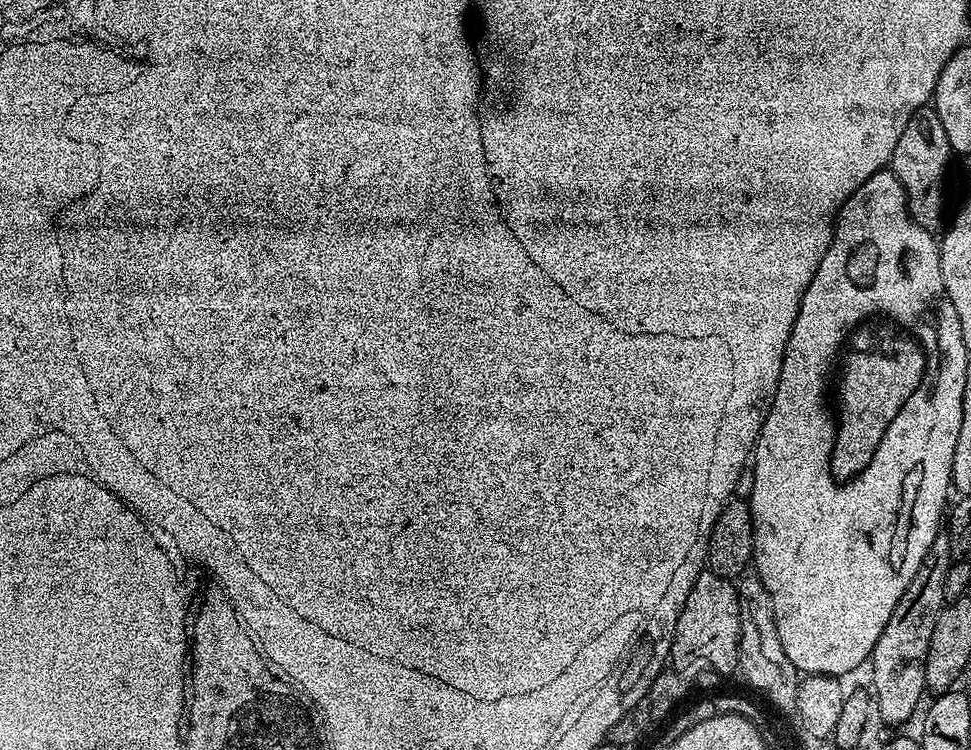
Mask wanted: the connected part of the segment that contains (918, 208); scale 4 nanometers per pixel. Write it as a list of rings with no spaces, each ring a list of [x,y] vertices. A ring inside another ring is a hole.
[[[935,114],[924,115],[917,115],[916,119],[906,126],[906,130],[902,130],[902,138],[898,138],[898,146],[894,146],[890,171],[904,187],[908,199],[908,212],[914,218],[914,222],[918,222],[918,226],[922,226],[927,232],[936,234],[945,227],[950,216],[948,175],[952,172],[954,153],[940,119]]]

